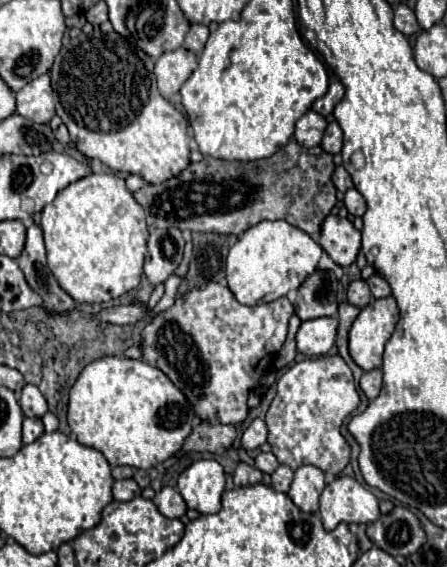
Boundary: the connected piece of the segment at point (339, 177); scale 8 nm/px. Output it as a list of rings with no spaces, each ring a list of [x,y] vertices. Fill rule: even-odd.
[[[337,167],[337,169],[335,169],[335,173],[333,173],[333,183],[335,183],[335,187],[337,187],[339,191],[347,191],[347,189],[353,187],[353,181],[351,181],[349,173],[345,171],[345,167]]]

